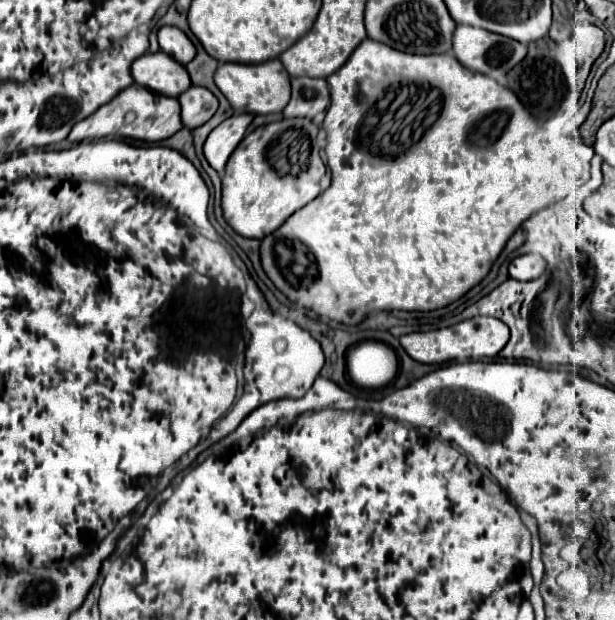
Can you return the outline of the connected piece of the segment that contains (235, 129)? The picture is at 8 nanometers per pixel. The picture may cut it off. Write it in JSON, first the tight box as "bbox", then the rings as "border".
{"bbox":[205,114,253,176],"border":[[[235,114],[231,118],[227,118],[223,124],[219,124],[219,128],[215,128],[211,132],[211,136],[207,138],[205,158],[219,172],[219,176],[225,174],[225,164],[227,164],[231,152],[243,140],[251,120],[253,120],[253,114]]]}

